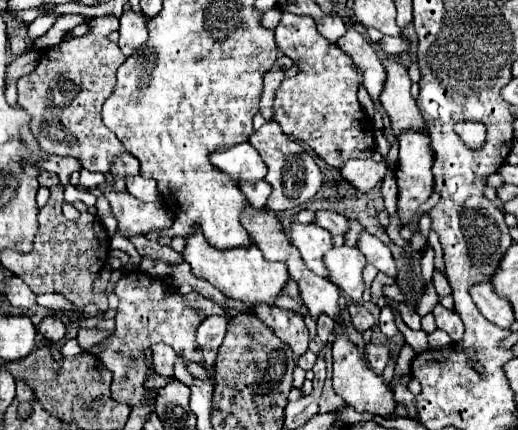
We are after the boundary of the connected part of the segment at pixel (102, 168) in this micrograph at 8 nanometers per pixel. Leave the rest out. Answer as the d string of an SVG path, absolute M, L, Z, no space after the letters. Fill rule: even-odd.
M115 16L93 18L91 32L65 40L41 54L37 68L17 82L17 104L33 116L31 130L41 150L59 156L73 156L83 168L107 174L119 154L125 152L119 138L103 124L101 108L115 90L117 68L125 62L123 52L107 36L119 28Z

